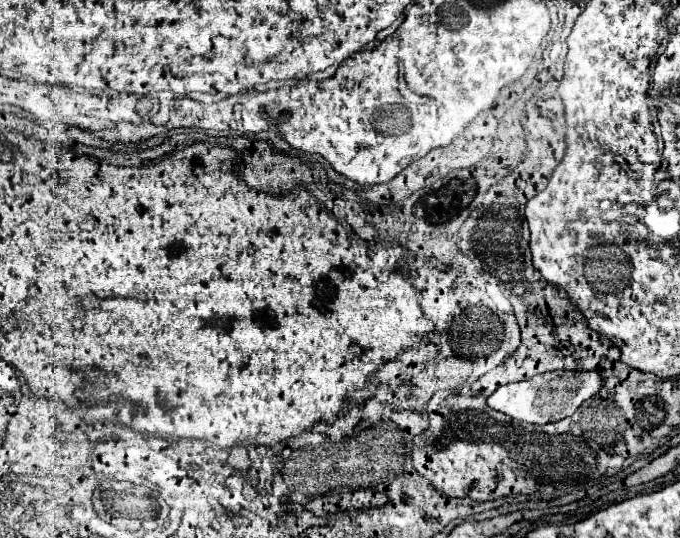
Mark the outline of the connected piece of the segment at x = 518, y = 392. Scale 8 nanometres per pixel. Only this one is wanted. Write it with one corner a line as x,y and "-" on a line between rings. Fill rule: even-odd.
537,374
533,376
533,386
529,386
529,390
533,390
533,394
525,394
525,380
505,384
489,396
487,404
493,410
529,424
549,424
569,418
585,400
589,400
589,394
585,394
585,398
577,398
577,382
573,382
573,378
565,378
565,382
561,382
561,378
541,378
541,374
-
561,386
569,386
569,390
561,390

